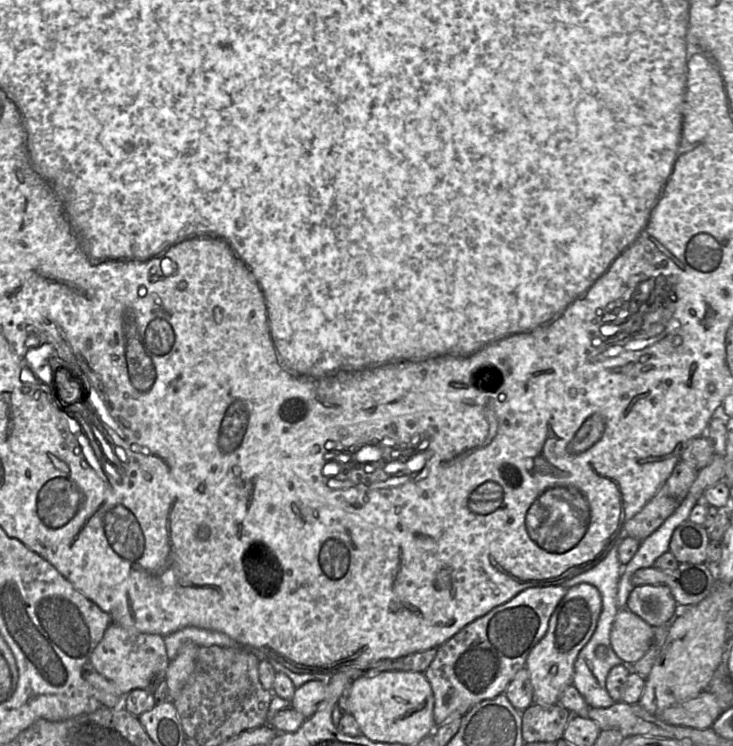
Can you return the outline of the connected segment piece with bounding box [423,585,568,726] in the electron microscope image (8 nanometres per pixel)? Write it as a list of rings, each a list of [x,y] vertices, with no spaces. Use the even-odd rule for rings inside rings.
[[[564,585],[527,588],[472,621],[438,647],[435,658],[423,673],[434,696],[435,726],[453,713],[464,716],[476,704],[505,693],[516,673],[525,667],[530,651],[546,634],[549,619],[567,590]]]

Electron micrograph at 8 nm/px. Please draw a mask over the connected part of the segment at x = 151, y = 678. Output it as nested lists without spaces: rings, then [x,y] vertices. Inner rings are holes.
[[[111,623],[101,641],[93,650],[89,662],[95,667],[98,673],[113,683],[125,696],[134,689],[148,690],[153,694],[154,689],[165,679],[170,660],[167,656],[164,637],[161,635],[140,633]]]

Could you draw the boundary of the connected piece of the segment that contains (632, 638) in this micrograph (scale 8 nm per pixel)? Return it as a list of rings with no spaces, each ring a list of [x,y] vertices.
[[[627,608],[619,609],[610,632],[610,642],[625,664],[640,660],[652,645],[653,638],[654,628],[651,625]]]

